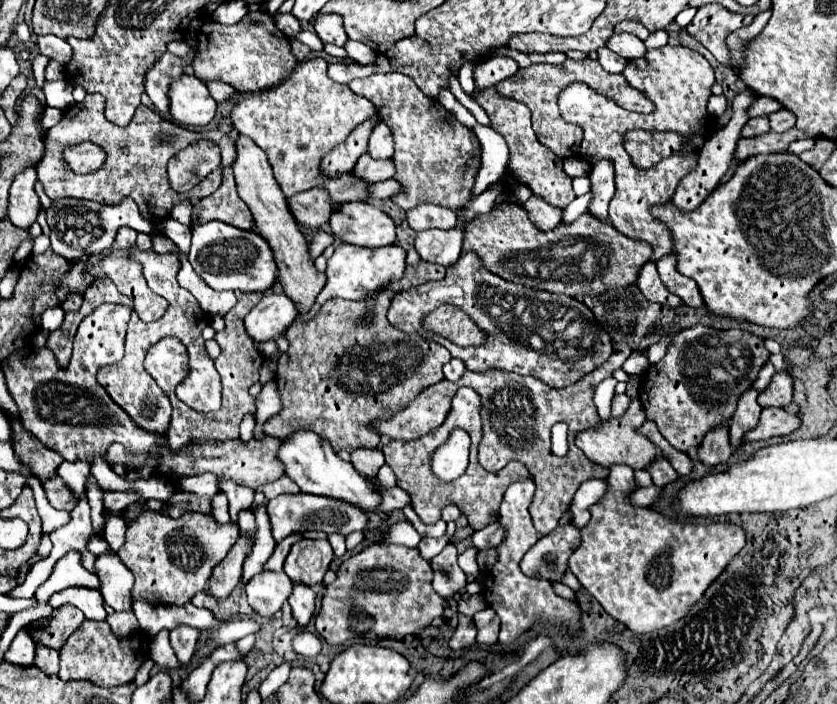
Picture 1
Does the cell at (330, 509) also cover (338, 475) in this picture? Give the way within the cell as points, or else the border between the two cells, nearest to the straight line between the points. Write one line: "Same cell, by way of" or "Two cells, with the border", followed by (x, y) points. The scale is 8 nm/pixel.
Two cells, with the border (306, 493), (314, 496), (325, 496), (325, 499), (336, 499), (341, 501), (341, 503), (348, 503), (351, 507), (355, 507), (356, 510), (359, 510)

